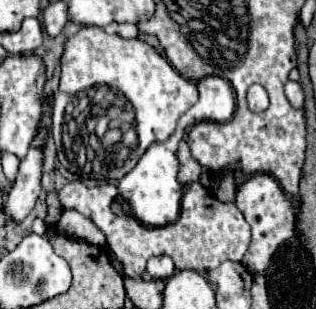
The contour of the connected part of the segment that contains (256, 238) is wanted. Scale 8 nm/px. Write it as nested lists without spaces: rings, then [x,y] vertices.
[[[267,174],[247,176],[247,180],[235,190],[235,204],[243,212],[247,224],[251,226],[251,234],[253,234],[249,250],[243,256],[241,264],[249,272],[265,272],[267,266],[271,264],[271,258],[277,252],[277,248],[293,238],[295,228],[297,228],[295,218],[297,218],[299,204],[295,198],[287,196],[285,190],[281,190],[279,182],[273,176],[267,176]]]

